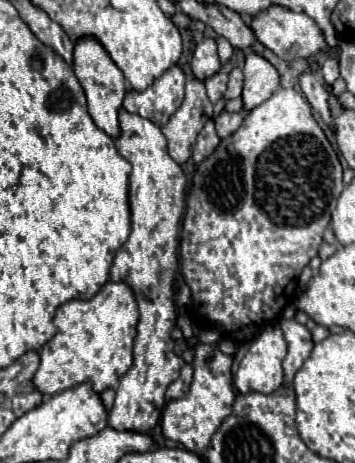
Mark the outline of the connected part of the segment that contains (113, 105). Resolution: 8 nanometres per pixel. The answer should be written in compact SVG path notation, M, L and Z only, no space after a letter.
M80 37L74 43L74 73L80 81L80 85L86 91L88 97L88 113L94 119L94 123L106 131L110 137L118 137L118 109L122 107L124 95L126 95L126 79L122 71L116 67L116 63L110 59L108 51L102 47L100 41L94 37Z

